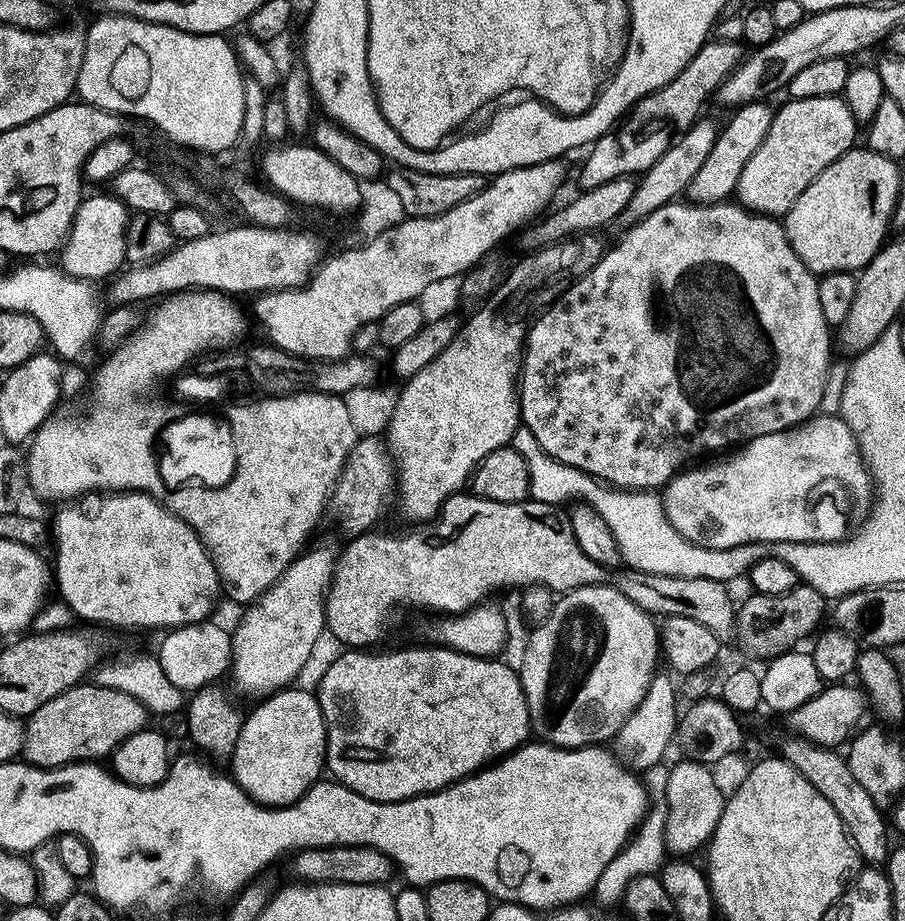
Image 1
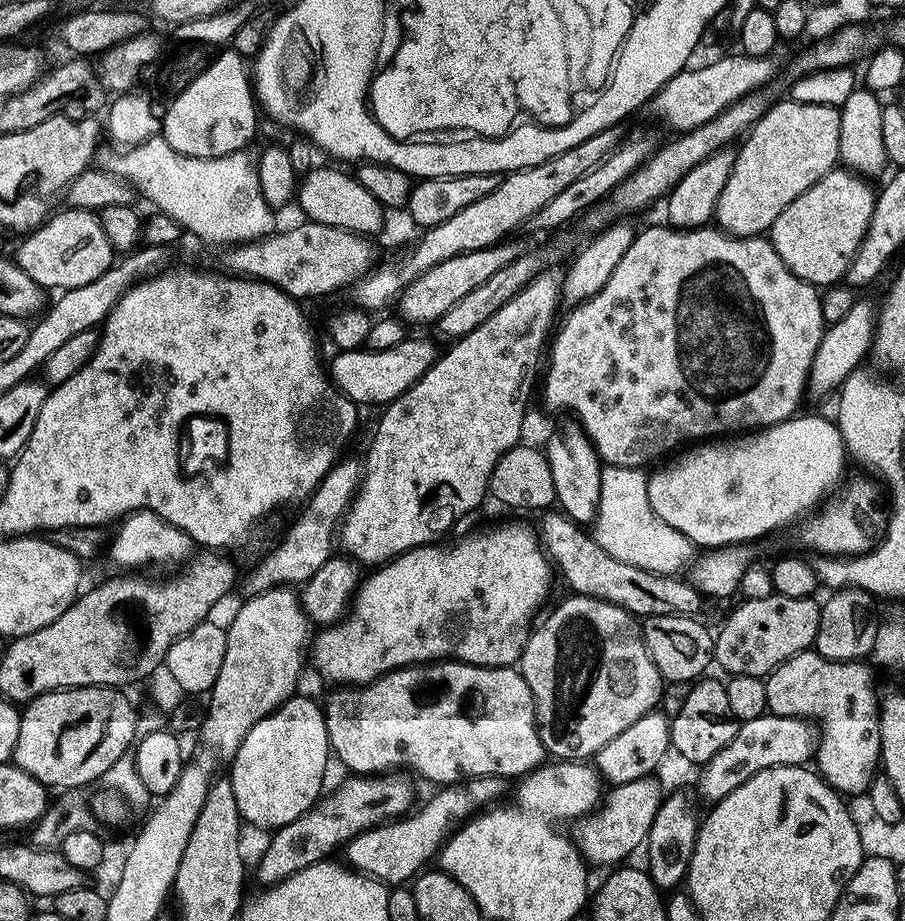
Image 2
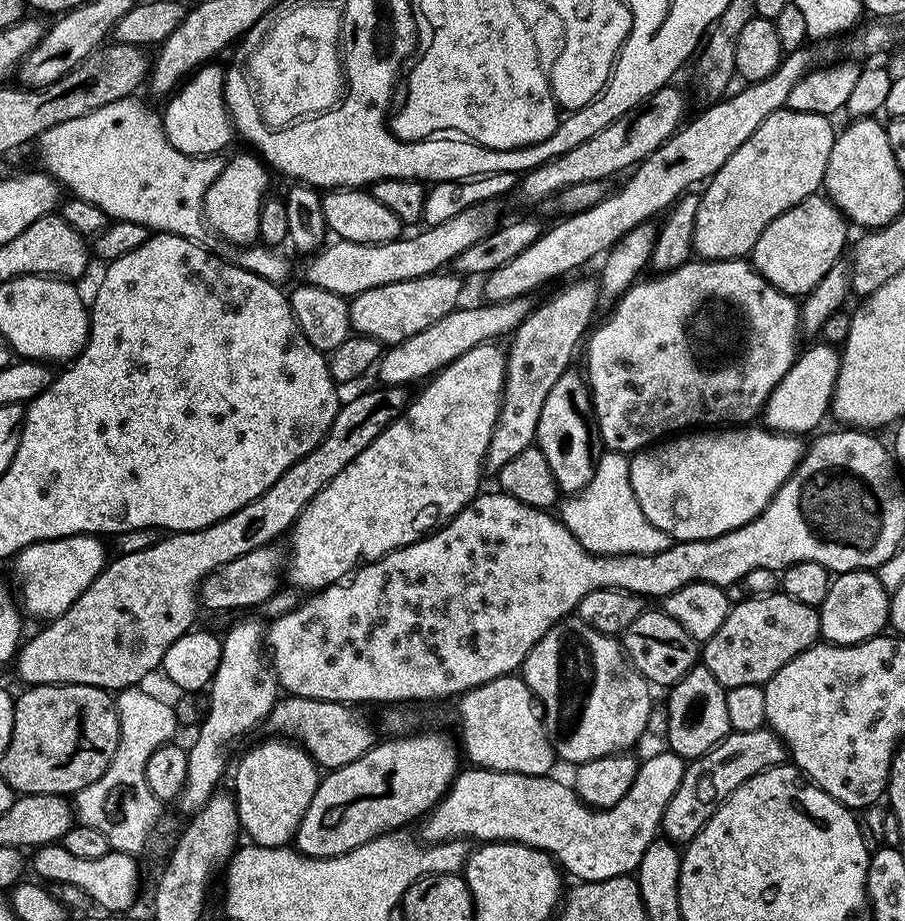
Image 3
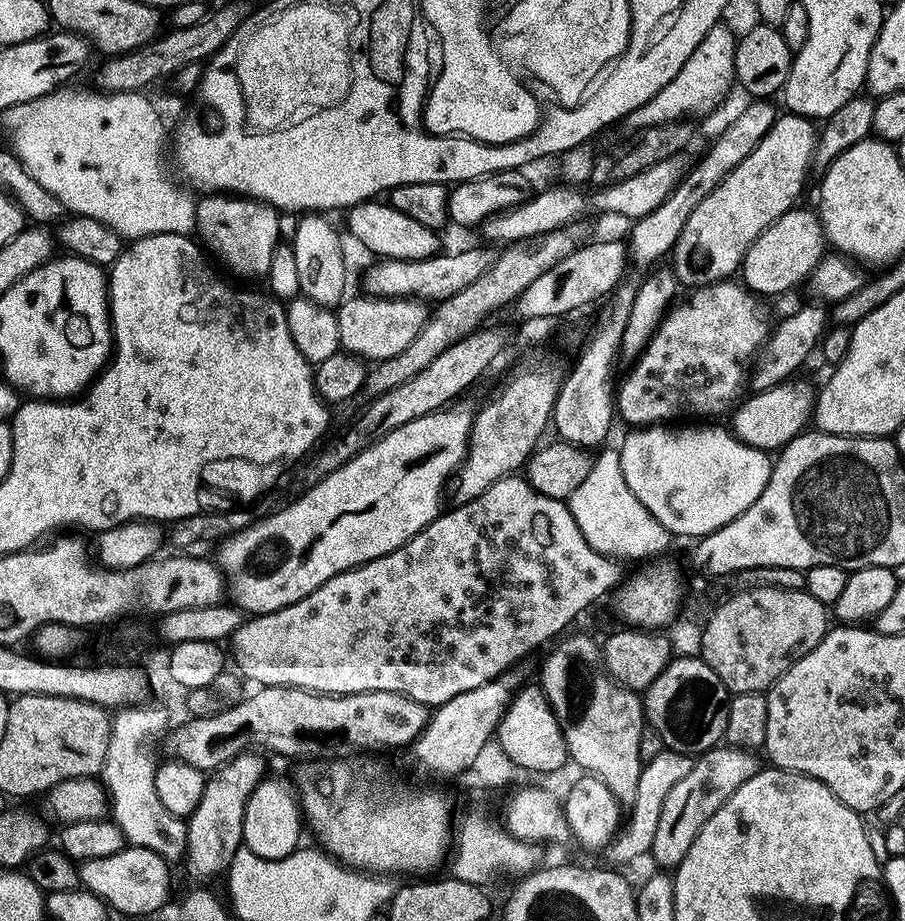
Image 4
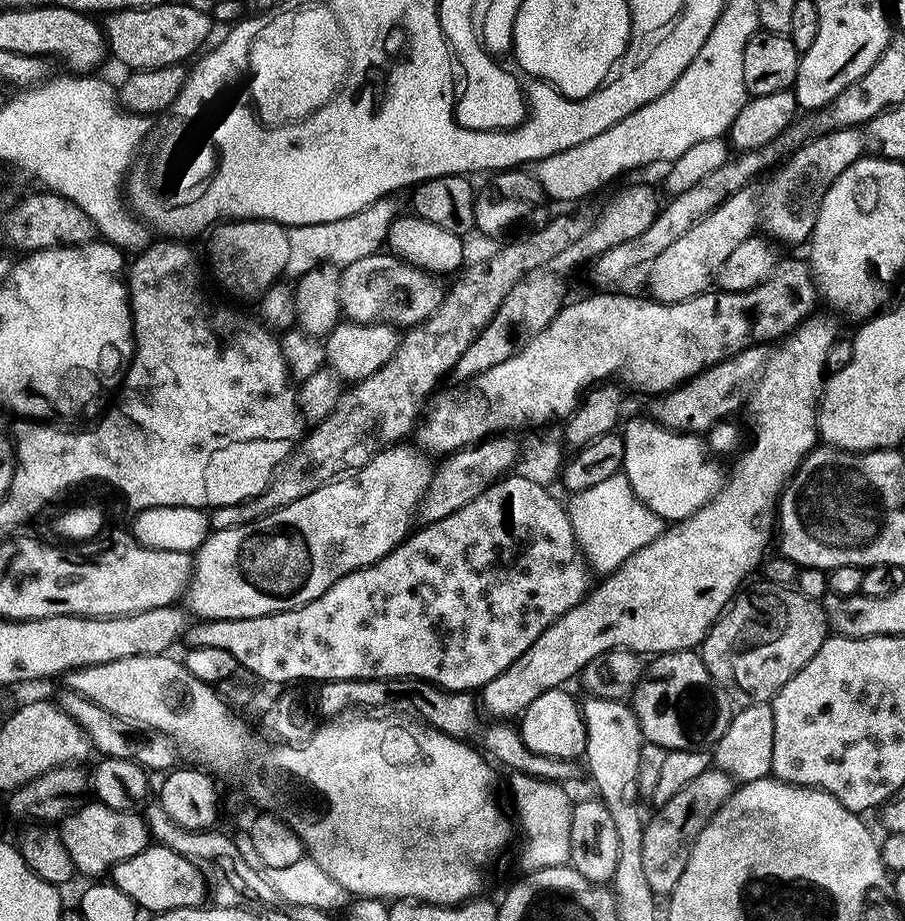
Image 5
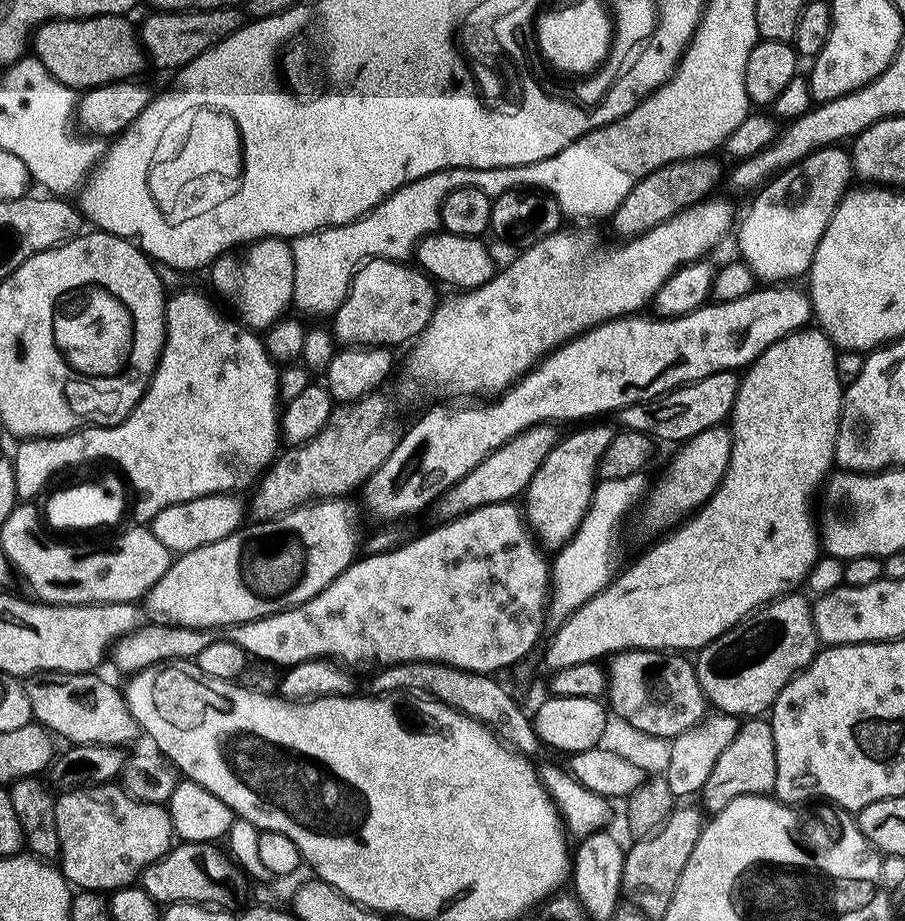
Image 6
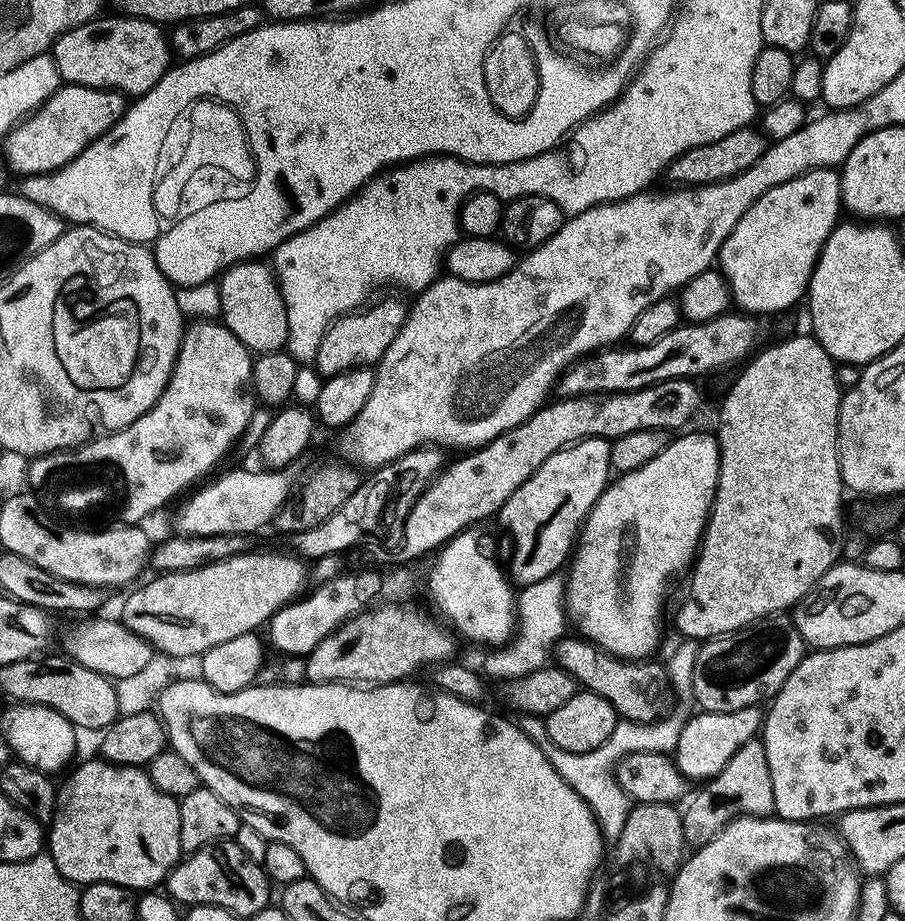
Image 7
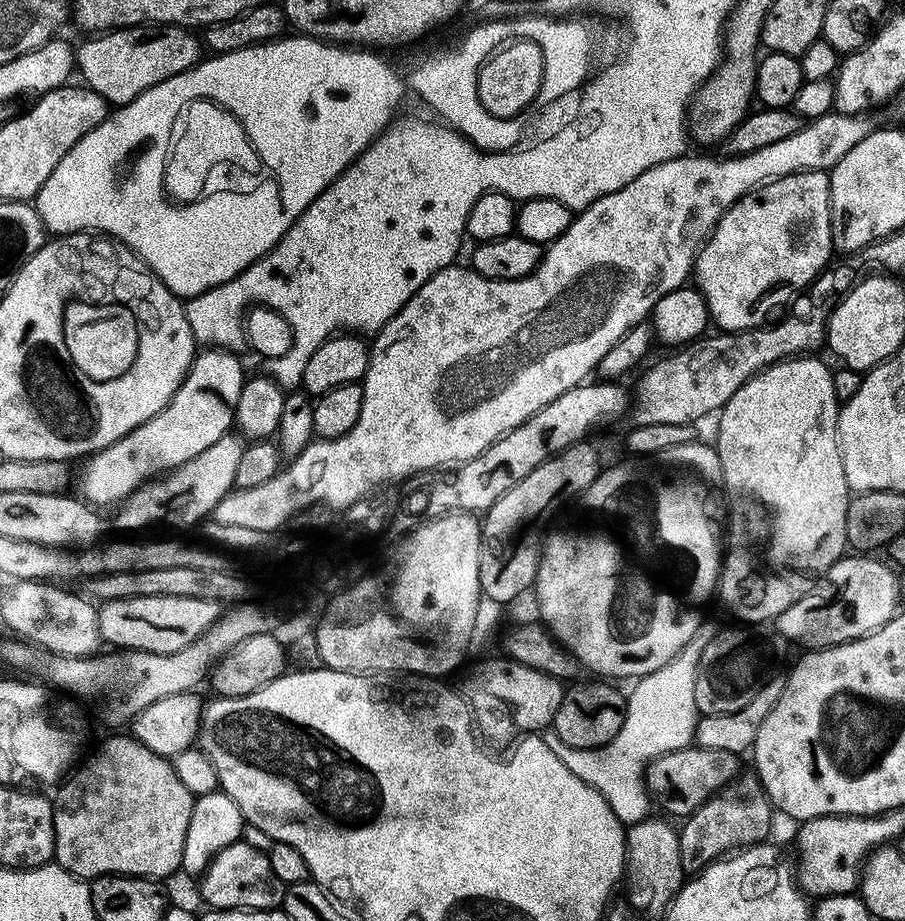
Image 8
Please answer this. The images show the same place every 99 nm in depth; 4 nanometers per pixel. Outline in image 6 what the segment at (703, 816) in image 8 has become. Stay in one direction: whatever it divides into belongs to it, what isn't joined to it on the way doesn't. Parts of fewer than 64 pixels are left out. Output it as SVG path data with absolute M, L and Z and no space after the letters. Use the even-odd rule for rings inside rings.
M750 718L740 725L734 741L726 746L714 764L700 791L701 807L709 813L721 812L736 797L769 795L775 791L777 758L771 723L764 718Z

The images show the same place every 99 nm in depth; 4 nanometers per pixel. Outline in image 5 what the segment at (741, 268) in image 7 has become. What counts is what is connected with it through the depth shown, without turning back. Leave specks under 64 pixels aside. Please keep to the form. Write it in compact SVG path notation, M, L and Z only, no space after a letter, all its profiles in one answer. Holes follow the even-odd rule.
M855 127L842 128L820 134L817 140L804 144L784 164L784 169L776 176L772 184L772 193L768 196L768 205L762 208L762 224L768 227L769 237L777 236L784 244L800 244L811 237L816 225L816 215L832 181L837 180L856 160L859 160L866 148L866 140Z

